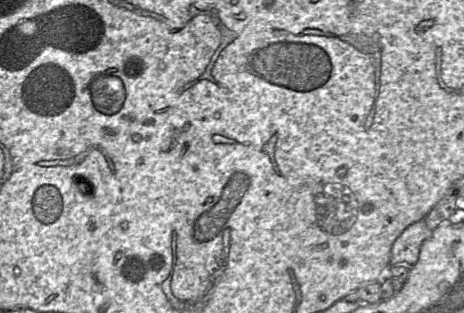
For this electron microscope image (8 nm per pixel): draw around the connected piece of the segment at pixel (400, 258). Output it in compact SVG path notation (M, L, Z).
M424 219L408 226L394 241L390 252L390 265L405 264L412 267L419 258L422 243L432 235Z

